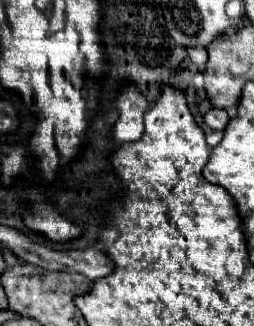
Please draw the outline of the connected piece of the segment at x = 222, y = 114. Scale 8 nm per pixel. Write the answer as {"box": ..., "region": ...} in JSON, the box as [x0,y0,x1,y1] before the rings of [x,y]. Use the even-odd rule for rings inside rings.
{"box":[205,108,231,130],"region":[[[211,108],[211,110],[205,114],[205,124],[207,124],[209,128],[213,128],[213,130],[225,130],[225,126],[227,126],[229,120],[231,120],[231,118],[229,118],[227,110],[223,110],[223,108]]]}

